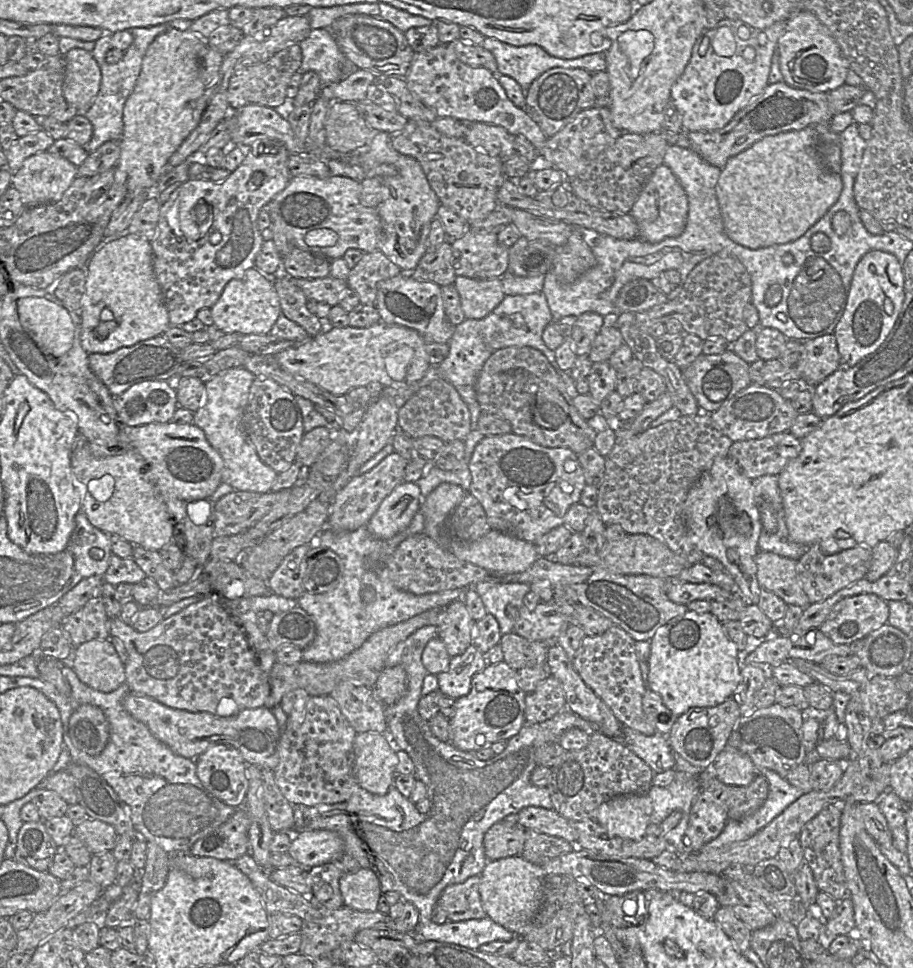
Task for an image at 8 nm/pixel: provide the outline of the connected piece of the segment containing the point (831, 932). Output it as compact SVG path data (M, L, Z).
M846 898L837 903L831 917L824 921L825 929L822 930L819 940L824 948L828 948L830 942L838 936L848 935L856 928L854 918L854 906L851 898Z

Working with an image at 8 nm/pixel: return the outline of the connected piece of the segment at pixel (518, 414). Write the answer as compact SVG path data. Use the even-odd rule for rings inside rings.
M512 346L495 350L479 374L476 395L482 413L505 419L510 423L512 433L524 436L541 446L568 448L578 455L594 445L598 433L580 416L561 376L547 357L535 348Z

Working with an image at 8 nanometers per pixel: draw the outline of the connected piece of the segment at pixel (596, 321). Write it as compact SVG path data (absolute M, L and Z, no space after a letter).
M586 312L577 317L569 339L577 356L589 356L596 336L610 321L595 312Z

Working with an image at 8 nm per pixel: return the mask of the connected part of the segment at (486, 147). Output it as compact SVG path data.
M471 123L464 141L489 156L508 158L515 152L513 136L504 128L488 123Z

